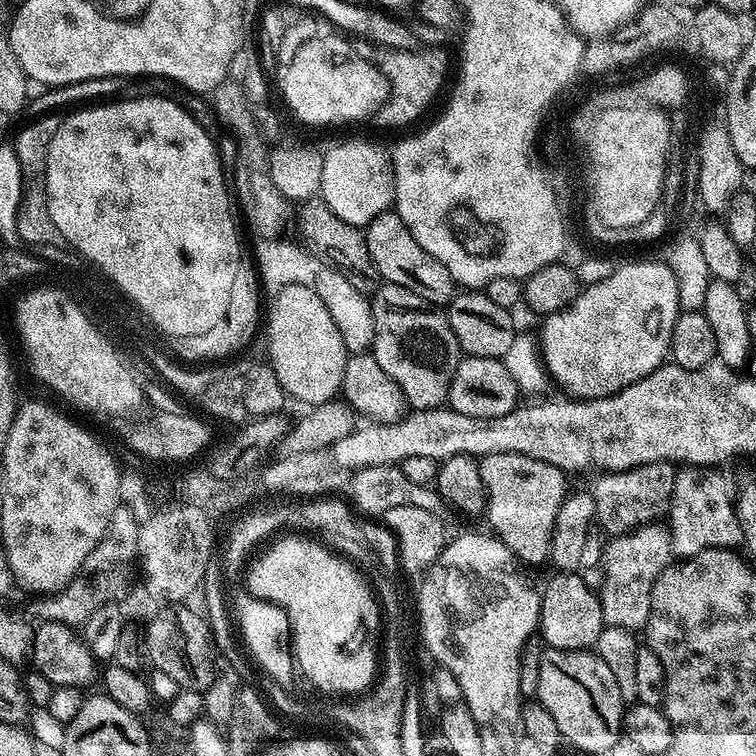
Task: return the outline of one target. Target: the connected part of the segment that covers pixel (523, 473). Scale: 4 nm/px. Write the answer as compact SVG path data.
M514 452L481 456L479 462L484 488L488 492L487 527L500 537L501 542L513 552L517 561L525 565L547 561L555 518L566 497L566 474L561 468L550 466L550 462L542 462L526 454Z

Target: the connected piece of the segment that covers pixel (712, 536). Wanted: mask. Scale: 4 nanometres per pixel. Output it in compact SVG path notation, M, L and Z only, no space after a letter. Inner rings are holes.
M684 466L677 471L671 504L666 511L673 557L691 558L708 548L735 549L743 541L742 526L736 517L734 492L728 489L728 480L720 472L723 471L716 466Z

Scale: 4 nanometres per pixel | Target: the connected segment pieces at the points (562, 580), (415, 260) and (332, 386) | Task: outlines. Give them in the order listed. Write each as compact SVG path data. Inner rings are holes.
M575 572L555 573L556 577L542 588L540 597L539 635L549 648L582 652L598 642L598 634L606 627L600 597L595 587L591 588L582 575Z
M394 210L378 214L366 226L364 237L370 250L370 258L380 271L381 277L389 284L397 284L406 290L414 290L422 298L426 298L434 306L448 305L458 291L455 278L434 258L434 254L426 254L422 246L418 246L418 238L406 230L406 222Z
M286 285L270 300L266 313L266 345L270 367L289 397L307 406L324 404L340 392L340 383L349 353L330 318L330 310L318 298L315 287Z

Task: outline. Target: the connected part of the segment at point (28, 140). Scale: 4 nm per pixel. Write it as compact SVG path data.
M56 114L37 115L29 119L29 124L14 137L14 145L21 167L21 182L23 187L19 190L19 204L17 206L17 228L23 243L38 244L38 246L55 245L60 240L58 226L54 226L54 218L50 218L50 206L46 194L46 158L48 147L58 130L61 117Z

